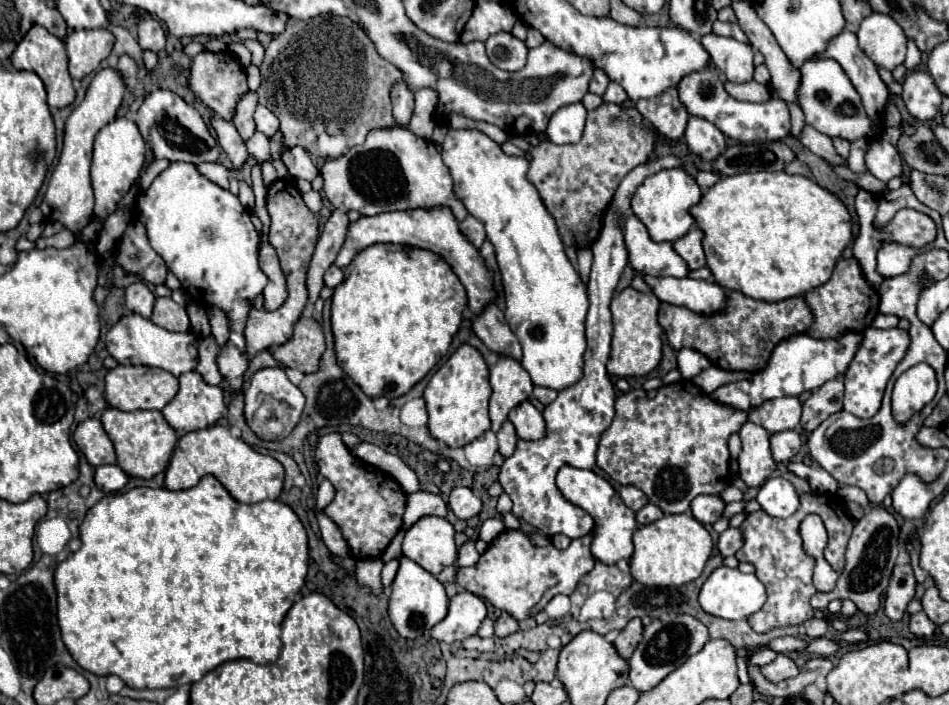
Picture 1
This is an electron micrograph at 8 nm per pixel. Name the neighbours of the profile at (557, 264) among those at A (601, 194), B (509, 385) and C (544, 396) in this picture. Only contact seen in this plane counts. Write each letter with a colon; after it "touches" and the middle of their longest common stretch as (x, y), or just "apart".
A: touches (544, 204)
B: touches (527, 372)
C: touches (546, 387)

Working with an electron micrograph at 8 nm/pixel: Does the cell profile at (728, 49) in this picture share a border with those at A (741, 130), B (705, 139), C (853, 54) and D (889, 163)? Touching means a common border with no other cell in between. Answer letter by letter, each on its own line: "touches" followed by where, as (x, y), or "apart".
A: touches (719, 71)
B: apart
C: apart
D: apart

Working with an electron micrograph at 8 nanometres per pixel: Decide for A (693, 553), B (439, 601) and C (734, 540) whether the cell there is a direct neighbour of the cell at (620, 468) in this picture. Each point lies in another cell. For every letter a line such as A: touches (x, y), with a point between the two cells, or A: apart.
A: touches (676, 513)
B: apart
C: apart

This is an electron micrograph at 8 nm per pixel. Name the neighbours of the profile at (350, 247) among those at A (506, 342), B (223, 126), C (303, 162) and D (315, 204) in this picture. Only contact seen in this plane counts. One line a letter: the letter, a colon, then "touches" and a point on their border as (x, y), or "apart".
A: touches (483, 307)
B: apart
C: apart
D: apart

